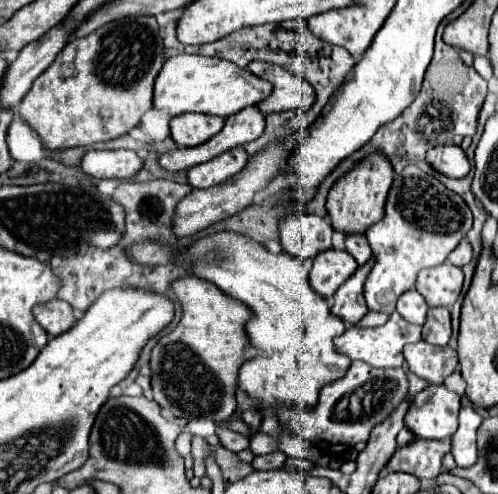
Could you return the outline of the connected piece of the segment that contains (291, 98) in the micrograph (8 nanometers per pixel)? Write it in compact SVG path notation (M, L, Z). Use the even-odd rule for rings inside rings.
M261 60L251 62L247 68L255 76L273 82L273 94L261 106L257 106L265 114L295 110L295 108L297 110L309 110L313 106L315 90L299 74L291 74L289 70L285 70L277 64L269 64L269 62L261 62Z

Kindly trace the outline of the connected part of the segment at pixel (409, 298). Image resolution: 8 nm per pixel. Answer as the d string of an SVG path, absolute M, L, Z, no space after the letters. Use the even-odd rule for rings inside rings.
M409 290L405 294L401 294L399 302L397 302L397 312L407 320L407 322L413 322L413 324L423 324L425 322L425 316L427 316L427 302L425 298L421 298L421 294L417 294L417 290Z

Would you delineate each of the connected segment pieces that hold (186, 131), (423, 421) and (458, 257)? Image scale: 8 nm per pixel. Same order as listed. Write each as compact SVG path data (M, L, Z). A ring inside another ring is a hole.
M183 114L171 118L171 138L177 146L193 148L213 138L223 128L223 118L209 118L207 114Z
M443 384L427 386L417 394L405 416L405 426L425 440L447 440L457 430L457 414L461 396L447 390Z
M463 238L461 242L459 242L459 246L449 254L449 258L447 258L451 264L455 264L455 266L459 266L459 268L463 268L465 264L469 264L471 260L473 260L473 248L471 248L471 244Z

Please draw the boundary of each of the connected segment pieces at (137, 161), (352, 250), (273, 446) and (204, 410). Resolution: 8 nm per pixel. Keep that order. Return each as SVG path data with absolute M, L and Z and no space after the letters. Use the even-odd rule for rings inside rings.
M91 150L81 160L83 172L93 178L133 178L143 160L133 150Z
M349 234L349 236L345 236L345 246L347 246L347 252L357 260L359 266L369 262L371 250L369 250L369 244L365 242L363 234Z
M257 432L251 436L251 446L249 450L253 452L253 456L261 456L261 454L269 454L269 452L275 452L277 450L277 442L273 438L269 438L267 434L263 432Z
M197 276L179 278L173 290L183 306L183 318L151 352L153 398L177 418L225 422L237 410L235 392L239 368L257 356L257 348L253 350L245 332L245 324L253 318L253 310L229 294L223 294L213 282Z

